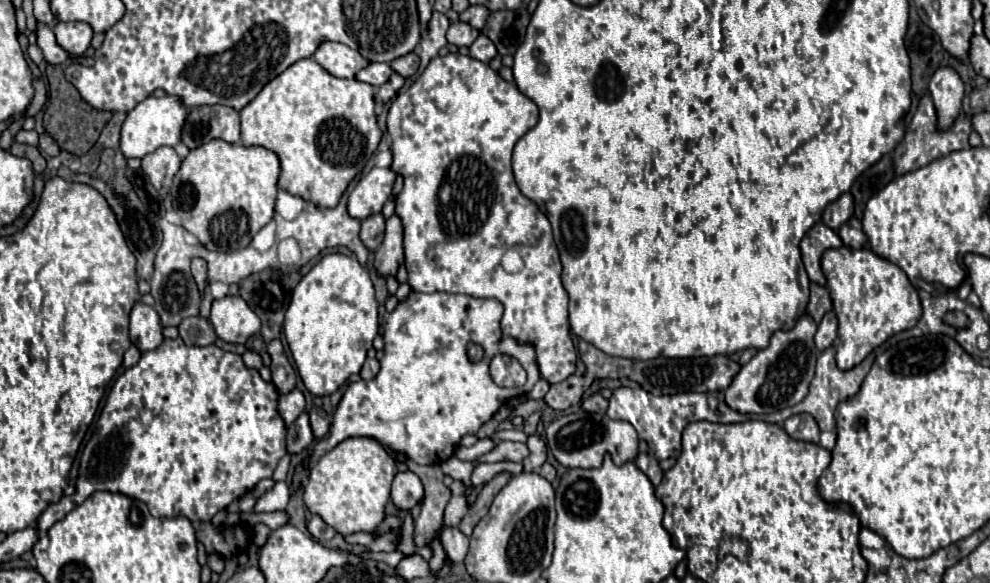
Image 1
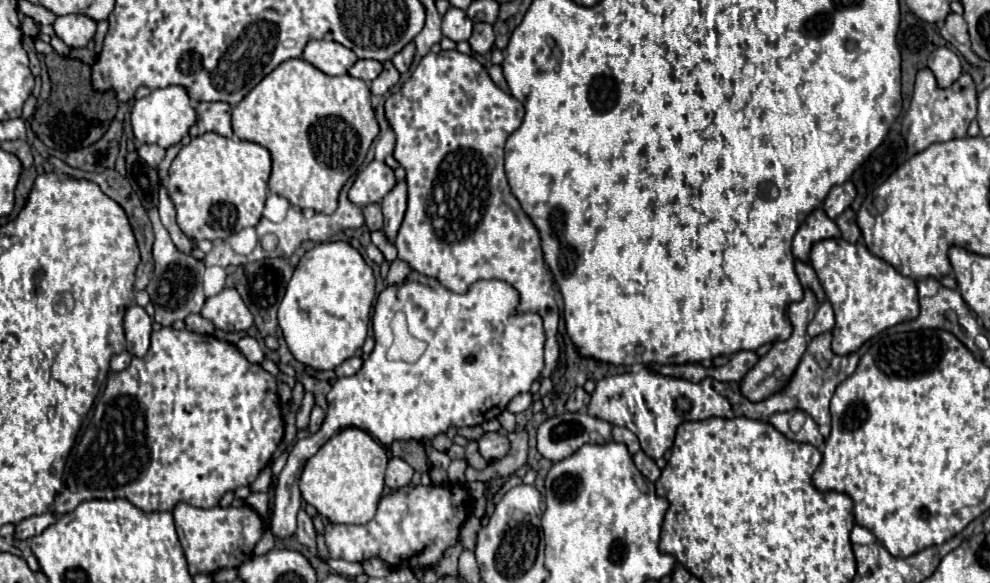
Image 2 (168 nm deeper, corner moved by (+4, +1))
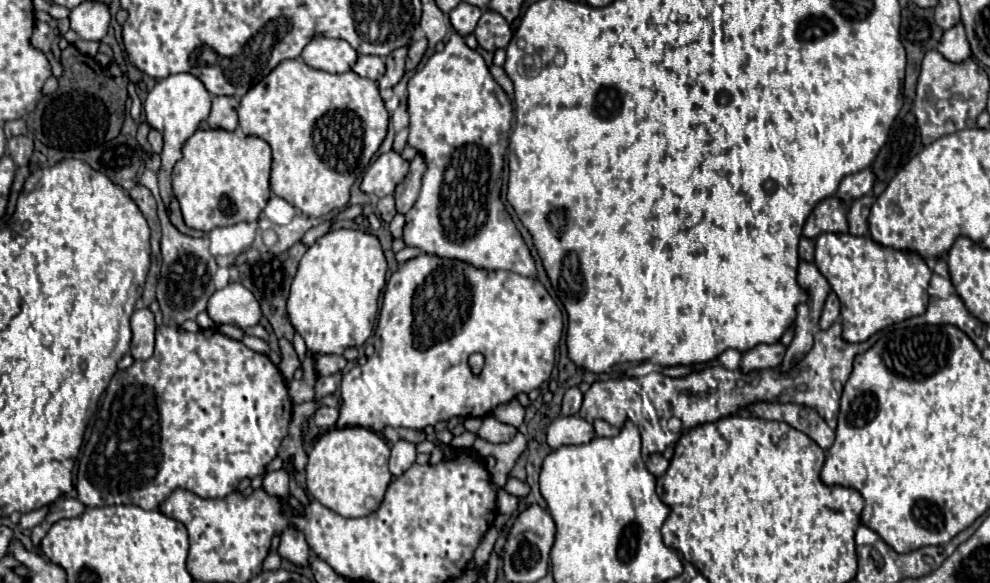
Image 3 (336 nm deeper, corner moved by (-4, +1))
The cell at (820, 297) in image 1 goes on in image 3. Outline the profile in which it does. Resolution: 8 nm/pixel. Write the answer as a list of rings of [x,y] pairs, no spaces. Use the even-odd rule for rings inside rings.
[[[802,236],[802,238],[800,238],[800,248],[798,248],[798,254],[800,254],[800,258],[802,258],[802,260],[812,262],[812,256],[814,256],[814,240],[812,240],[812,238]]]

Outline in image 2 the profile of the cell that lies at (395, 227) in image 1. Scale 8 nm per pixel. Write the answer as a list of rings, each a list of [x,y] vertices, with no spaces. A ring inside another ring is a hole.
[[[398,182],[394,190],[382,200],[382,212],[384,212],[384,234],[388,242],[396,240],[398,228],[402,224],[404,212],[406,212],[406,184]]]

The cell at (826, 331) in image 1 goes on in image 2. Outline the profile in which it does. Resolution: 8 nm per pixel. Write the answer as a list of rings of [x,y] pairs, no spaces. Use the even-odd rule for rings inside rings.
[[[826,300],[826,302],[820,304],[814,320],[808,324],[808,336],[816,338],[816,336],[820,336],[824,332],[830,332],[832,328],[834,328],[834,312],[832,312],[830,302]]]

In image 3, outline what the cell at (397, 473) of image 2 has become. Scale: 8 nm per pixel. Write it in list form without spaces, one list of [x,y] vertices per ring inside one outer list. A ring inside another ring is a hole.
[[[398,440],[392,444],[390,472],[392,476],[402,476],[416,462],[416,444],[408,440]]]

